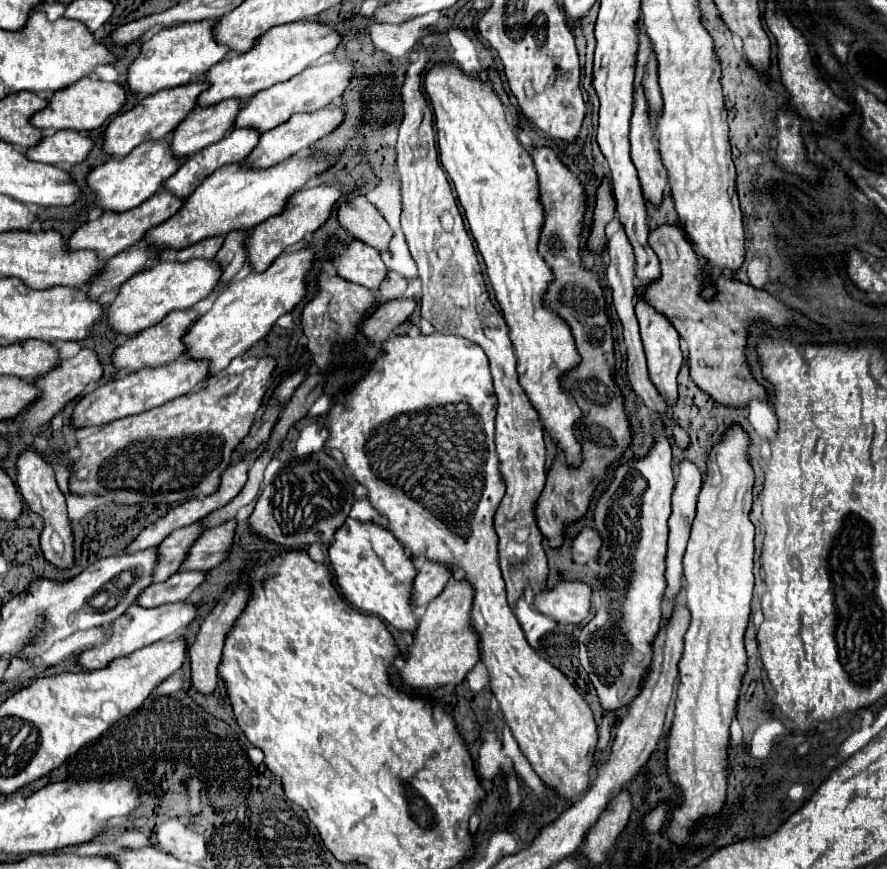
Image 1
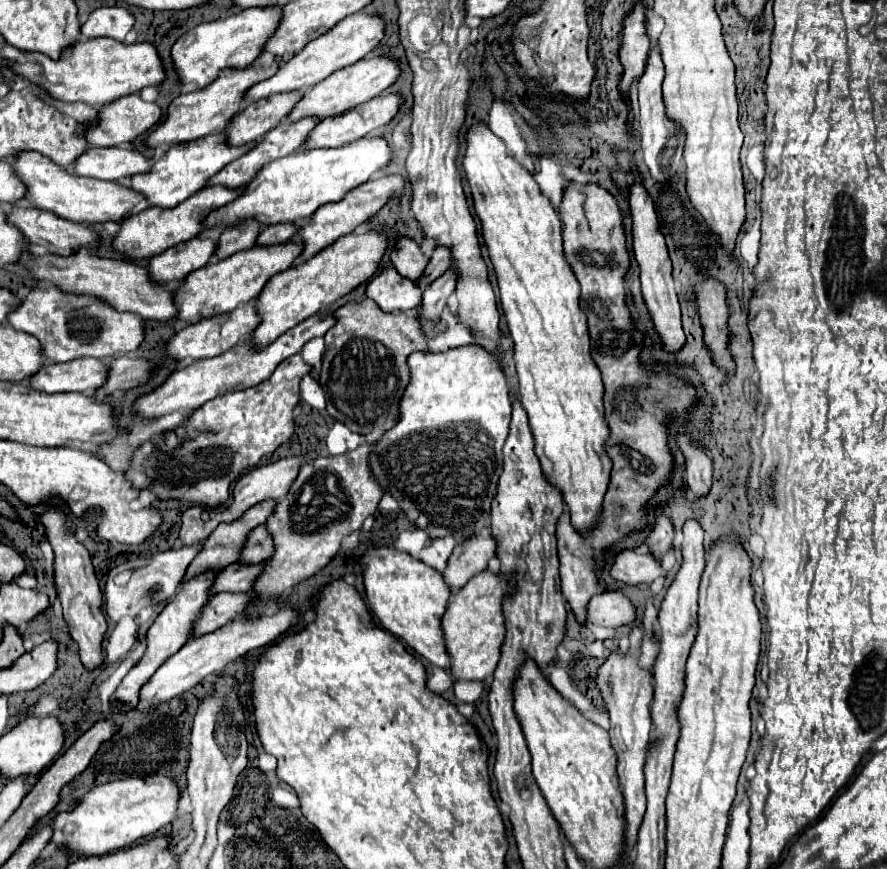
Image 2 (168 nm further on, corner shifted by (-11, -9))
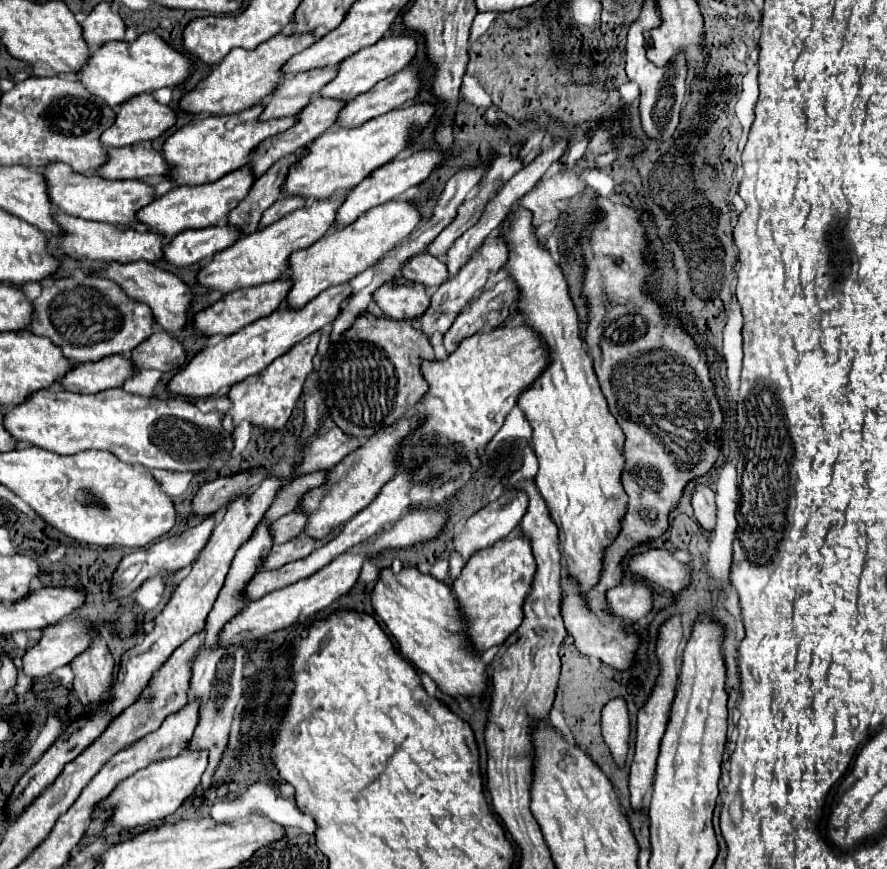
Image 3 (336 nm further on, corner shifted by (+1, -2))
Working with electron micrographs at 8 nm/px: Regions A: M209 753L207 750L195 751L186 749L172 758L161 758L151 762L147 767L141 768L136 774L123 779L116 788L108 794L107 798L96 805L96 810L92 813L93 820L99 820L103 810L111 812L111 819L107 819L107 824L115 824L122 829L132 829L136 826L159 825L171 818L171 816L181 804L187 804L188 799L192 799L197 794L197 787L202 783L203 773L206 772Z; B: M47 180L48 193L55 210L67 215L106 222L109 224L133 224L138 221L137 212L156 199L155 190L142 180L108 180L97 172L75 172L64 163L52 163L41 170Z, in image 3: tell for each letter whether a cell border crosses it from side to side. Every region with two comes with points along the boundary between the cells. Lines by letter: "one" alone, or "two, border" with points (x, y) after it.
A: one
B: one

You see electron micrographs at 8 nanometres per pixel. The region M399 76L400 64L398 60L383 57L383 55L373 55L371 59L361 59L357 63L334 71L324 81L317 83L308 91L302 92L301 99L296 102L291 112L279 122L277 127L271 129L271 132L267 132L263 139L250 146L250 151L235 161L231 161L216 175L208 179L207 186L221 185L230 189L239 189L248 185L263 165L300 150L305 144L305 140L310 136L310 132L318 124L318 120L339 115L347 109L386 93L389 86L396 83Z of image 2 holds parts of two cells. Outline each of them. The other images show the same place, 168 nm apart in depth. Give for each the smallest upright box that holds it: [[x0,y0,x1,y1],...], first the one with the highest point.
[[284,55,400,122],[207,118,318,189]]

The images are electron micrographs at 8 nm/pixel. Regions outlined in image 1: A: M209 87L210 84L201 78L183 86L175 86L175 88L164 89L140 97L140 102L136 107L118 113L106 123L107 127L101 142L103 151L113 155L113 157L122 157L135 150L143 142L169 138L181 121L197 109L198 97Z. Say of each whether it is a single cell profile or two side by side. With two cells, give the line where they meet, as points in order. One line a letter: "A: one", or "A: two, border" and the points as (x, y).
A: one

